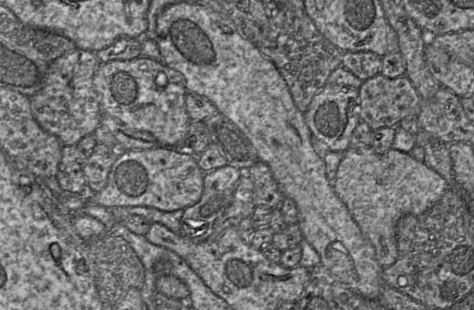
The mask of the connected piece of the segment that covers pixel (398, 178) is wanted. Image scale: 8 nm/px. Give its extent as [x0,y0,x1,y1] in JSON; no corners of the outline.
[333,147,451,268]

